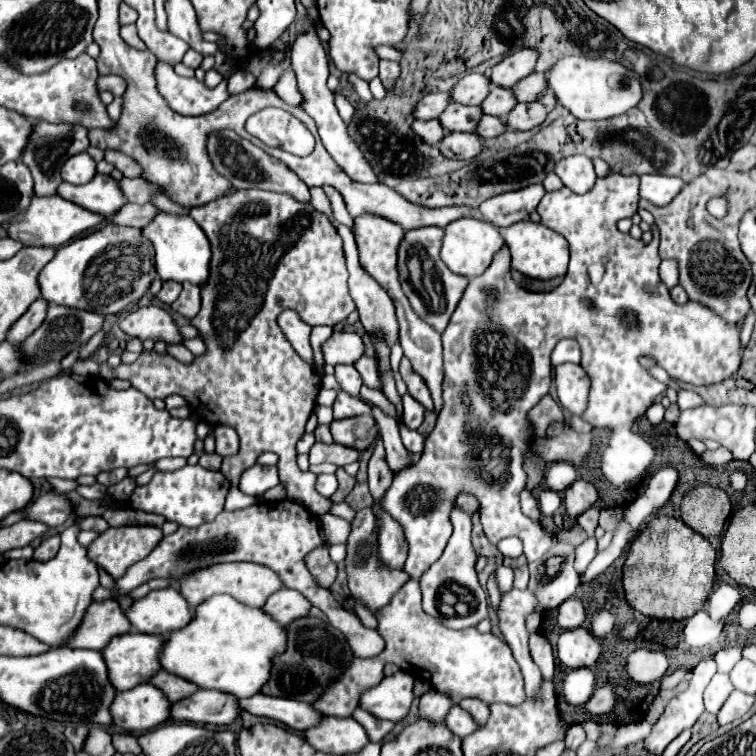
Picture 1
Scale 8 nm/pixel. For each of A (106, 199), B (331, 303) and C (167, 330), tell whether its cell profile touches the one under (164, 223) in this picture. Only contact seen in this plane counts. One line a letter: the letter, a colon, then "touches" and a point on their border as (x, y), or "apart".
A: apart
B: touches (208, 241)
C: apart

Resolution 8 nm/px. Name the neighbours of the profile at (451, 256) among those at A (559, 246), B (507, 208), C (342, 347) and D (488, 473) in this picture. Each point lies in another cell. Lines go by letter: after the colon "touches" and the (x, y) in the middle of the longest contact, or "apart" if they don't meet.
A: touches (502, 236)
B: touches (488, 221)
C: apart
D: touches (489, 265)

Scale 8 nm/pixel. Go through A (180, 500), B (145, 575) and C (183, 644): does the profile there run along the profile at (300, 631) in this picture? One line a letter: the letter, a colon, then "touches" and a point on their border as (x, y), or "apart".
A: apart
B: touches (344, 636)
C: touches (275, 657)

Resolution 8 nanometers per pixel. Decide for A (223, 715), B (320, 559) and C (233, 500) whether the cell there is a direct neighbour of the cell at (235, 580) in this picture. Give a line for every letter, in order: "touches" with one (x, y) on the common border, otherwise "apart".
A: apart
B: apart
C: apart

